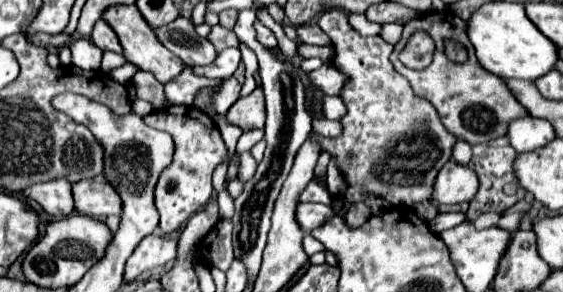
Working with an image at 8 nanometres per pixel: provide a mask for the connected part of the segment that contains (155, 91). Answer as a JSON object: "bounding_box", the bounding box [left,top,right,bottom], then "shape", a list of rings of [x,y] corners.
{"bounding_box":[133,71,163,109],"shape":[[[137,71],[133,75],[133,85],[137,89],[137,97],[151,101],[155,105],[155,109],[163,109],[163,83],[159,83],[151,73],[147,71]]]}

